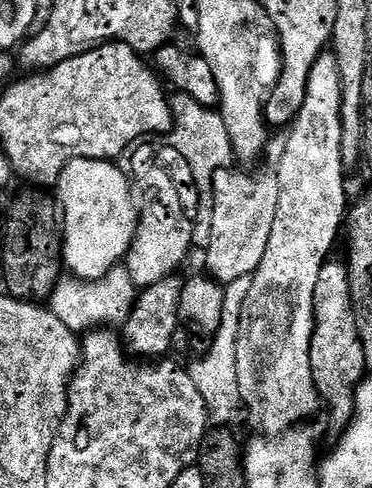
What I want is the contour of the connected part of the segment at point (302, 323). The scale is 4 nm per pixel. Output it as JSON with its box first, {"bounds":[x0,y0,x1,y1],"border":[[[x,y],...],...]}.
{"bounds":[237,51,349,431],"border":[[[324,51],[317,63],[313,63],[305,103],[295,116],[286,138],[287,150],[277,162],[277,215],[273,219],[269,247],[265,247],[265,259],[261,259],[257,271],[251,274],[252,287],[241,309],[237,335],[237,387],[240,388],[240,399],[245,411],[247,409],[248,419],[263,429],[275,429],[271,431],[282,431],[302,422],[299,421],[302,417],[309,416],[311,409],[320,408],[321,405],[311,378],[311,340],[315,330],[313,291],[317,291],[317,275],[321,275],[323,262],[332,256],[331,248],[338,237],[340,240],[349,213],[341,155],[341,75],[337,71],[334,53]]]}

